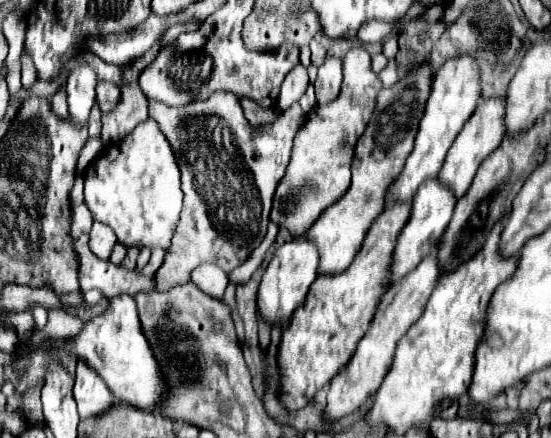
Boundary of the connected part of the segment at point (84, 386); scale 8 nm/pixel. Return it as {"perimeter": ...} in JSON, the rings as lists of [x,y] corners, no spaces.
{"perimeter":[[[77,360],[73,392],[81,420],[99,416],[113,406],[113,394],[109,392],[101,376],[93,368],[89,368],[89,364],[85,364],[83,360]]]}

